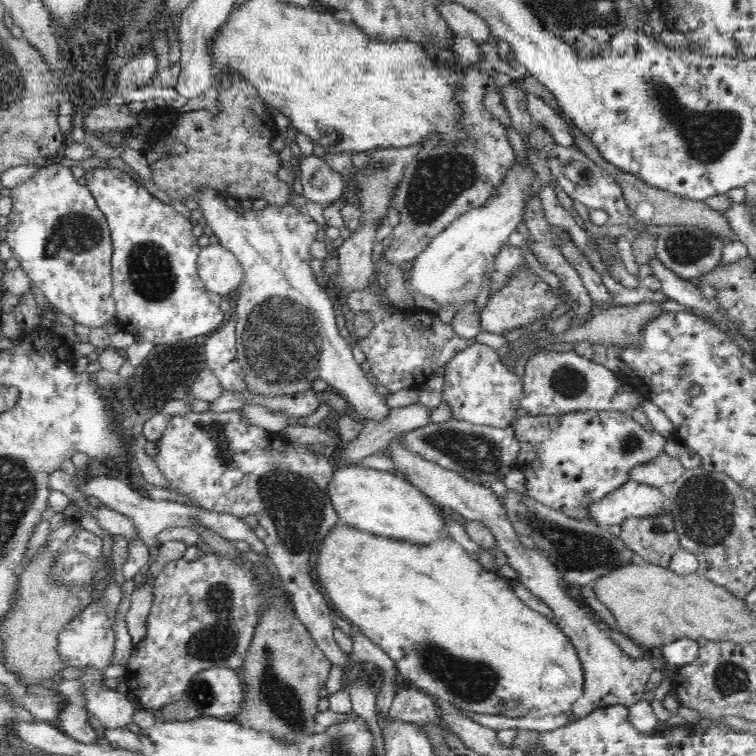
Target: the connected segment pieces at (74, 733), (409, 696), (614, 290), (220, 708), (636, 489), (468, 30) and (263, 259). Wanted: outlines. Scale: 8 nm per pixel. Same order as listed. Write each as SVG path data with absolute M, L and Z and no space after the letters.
M66 699L62 710L58 713L57 720L53 723L66 735L80 743L98 743L95 728L90 727L90 723L88 723L88 714L83 703L72 703Z
M398 687L398 695L393 699L387 718L395 718L409 724L414 722L442 725L436 702L416 687Z
M598 272L600 274L600 279L608 293L610 293L610 300L608 303L604 304L594 304L589 312L591 316L597 316L604 309L609 309L610 307L617 307L620 305L634 305L643 301L652 301L653 303L660 303L669 300L670 298L666 296L661 290L650 290L646 288L644 284L640 284L636 288L630 288L628 286L622 286L619 282L616 282L607 272Z
M212 667L193 677L182 700L196 707L201 716L226 718L239 712L244 698L244 685L234 669Z
M631 480L595 502L590 513L592 521L608 527L630 517L659 515L663 508L664 495L658 488Z
M456 1L443 2L439 12L446 19L449 28L460 38L472 38L477 43L493 41L490 27L478 14Z
M205 187L204 190L196 190L195 199L199 202L201 210L203 212L203 218L206 219L206 223L213 230L219 238L219 244L224 248L231 250L236 258L240 261L243 268L243 281L239 288L238 300L236 302L236 308L232 311L237 318L238 328L236 328L237 348L236 357L240 359L240 363L244 364L244 374L247 375L248 387L252 388L252 391L256 392L256 395L294 395L301 391L313 389L313 384L316 380L320 379L326 382L328 385L333 386L346 401L350 402L359 414L360 418L364 421L383 421L387 414L391 412L392 401L386 396L382 396L376 392L374 385L370 383L370 380L366 377L366 373L362 371L361 365L354 360L352 354L352 348L348 342L342 336L340 336L340 330L338 330L338 324L336 324L335 318L335 303L324 290L324 284L316 281L316 275L310 267L310 261L313 259L310 256L310 244L316 240L318 232L318 224L308 215L304 209L296 208L291 204L285 203L282 206L276 204L270 204L263 210L252 210L244 214L240 214L234 211L233 208L226 205L226 197L222 194L218 194L211 187Z

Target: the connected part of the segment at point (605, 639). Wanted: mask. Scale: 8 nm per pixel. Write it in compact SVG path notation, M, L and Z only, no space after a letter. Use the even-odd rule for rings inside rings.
M403 432L396 434L388 444L388 456L393 460L396 471L404 475L406 480L420 489L440 508L448 510L459 519L483 522L495 536L498 552L505 554L508 557L508 564L516 570L516 580L552 609L556 624L574 645L584 671L583 695L576 700L572 708L576 718L582 718L600 707L616 705L631 707L645 699L646 683L655 670L648 656L632 659L625 655L624 651L608 637L608 632L600 630L594 618L569 597L561 572L552 563L553 557L545 557L540 549L522 543L504 511L502 501L490 487L468 480L455 471L444 469L438 463L422 459L420 455L407 449L406 443L403 442L404 436L406 435Z

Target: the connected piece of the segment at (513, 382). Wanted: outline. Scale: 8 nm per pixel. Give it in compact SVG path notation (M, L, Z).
M475 343L449 360L448 366L446 366L446 386L444 386L441 394L447 408L452 409L452 418L480 425L504 428L514 423L516 409L519 408L520 402L524 398L524 382L500 362L496 350L486 344Z

